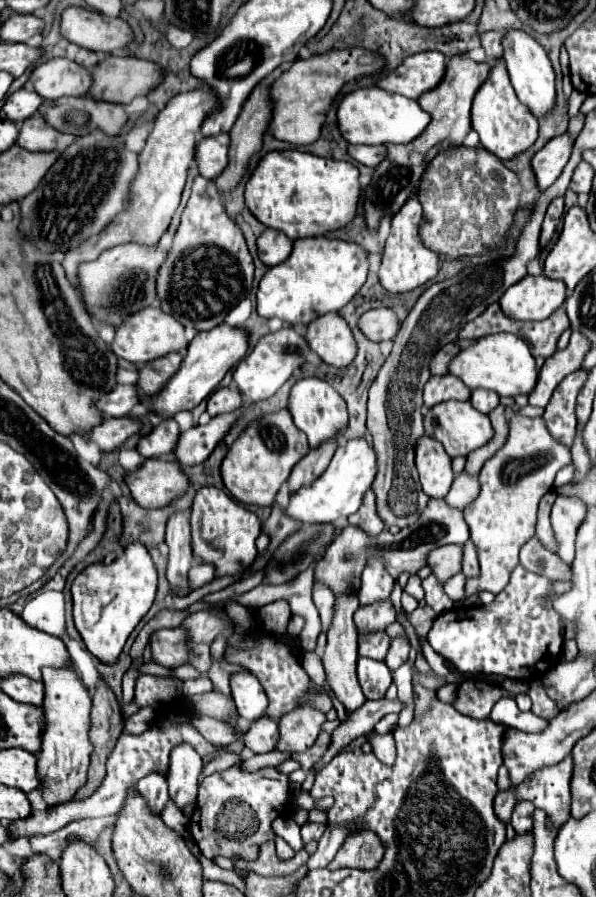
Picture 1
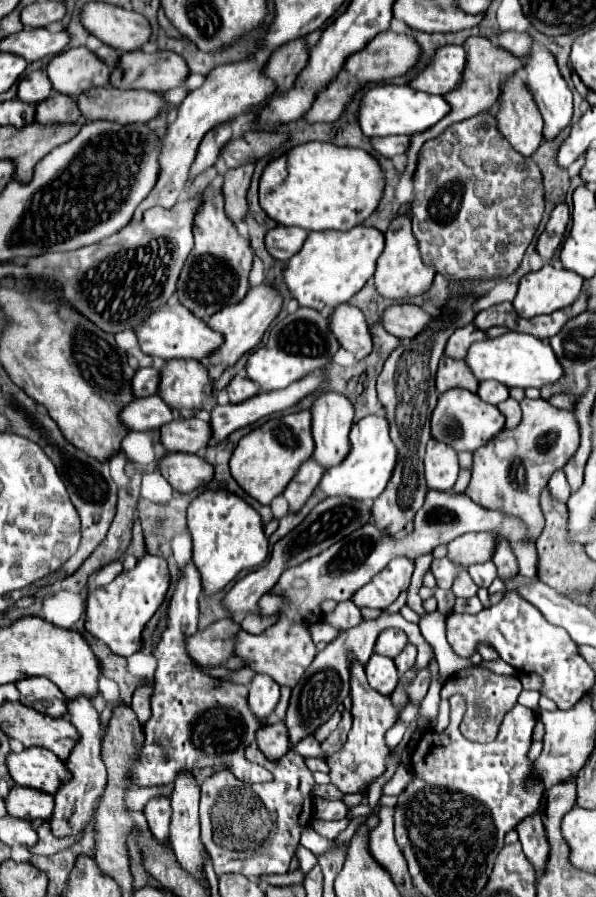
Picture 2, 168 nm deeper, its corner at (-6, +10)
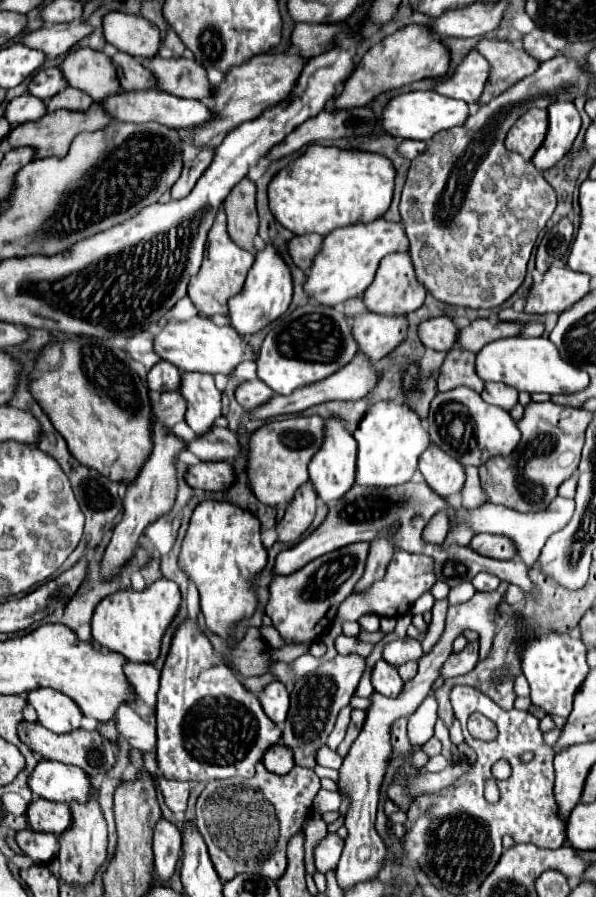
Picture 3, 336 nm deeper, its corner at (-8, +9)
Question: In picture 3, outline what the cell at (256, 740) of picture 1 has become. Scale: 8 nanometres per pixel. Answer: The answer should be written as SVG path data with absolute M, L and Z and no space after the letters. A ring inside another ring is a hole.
M274 745L272 749L266 751L262 763L266 765L268 771L272 773L278 773L278 775L286 775L292 767L294 767L294 761L292 761L292 751L284 749L284 745Z

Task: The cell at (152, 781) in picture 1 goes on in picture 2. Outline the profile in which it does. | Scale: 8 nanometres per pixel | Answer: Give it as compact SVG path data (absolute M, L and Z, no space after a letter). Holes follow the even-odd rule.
M164 794L150 798L148 804L144 806L144 816L146 816L146 820L148 820L150 832L152 832L158 840L166 840L166 838L168 838L170 816L172 816L170 798L164 796Z

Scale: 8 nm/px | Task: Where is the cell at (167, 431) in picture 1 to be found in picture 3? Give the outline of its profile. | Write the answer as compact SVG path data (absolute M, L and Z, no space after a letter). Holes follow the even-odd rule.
M212 427L210 433L196 437L186 445L200 461L232 461L240 453L238 435L224 427Z

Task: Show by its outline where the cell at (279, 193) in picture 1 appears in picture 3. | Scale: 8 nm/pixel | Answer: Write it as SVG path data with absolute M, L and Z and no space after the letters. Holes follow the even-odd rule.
M310 145L304 155L272 179L268 187L270 209L294 235L318 233L326 237L338 227L370 223L382 217L392 203L394 177L396 169L392 161L380 153Z

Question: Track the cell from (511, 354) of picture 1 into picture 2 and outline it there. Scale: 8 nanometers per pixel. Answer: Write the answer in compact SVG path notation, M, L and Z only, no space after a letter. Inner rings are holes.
M506 332L498 338L474 342L464 360L480 382L498 380L508 388L542 388L546 384L554 384L562 376L562 366L558 364L550 344L544 344L542 340L524 332Z

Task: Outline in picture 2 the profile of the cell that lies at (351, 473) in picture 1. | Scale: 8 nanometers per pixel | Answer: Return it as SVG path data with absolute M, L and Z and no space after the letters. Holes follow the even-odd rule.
M366 416L350 430L350 452L334 468L326 470L318 490L326 496L346 496L352 500L374 500L382 494L396 464L396 448L388 436L388 422L384 416Z

